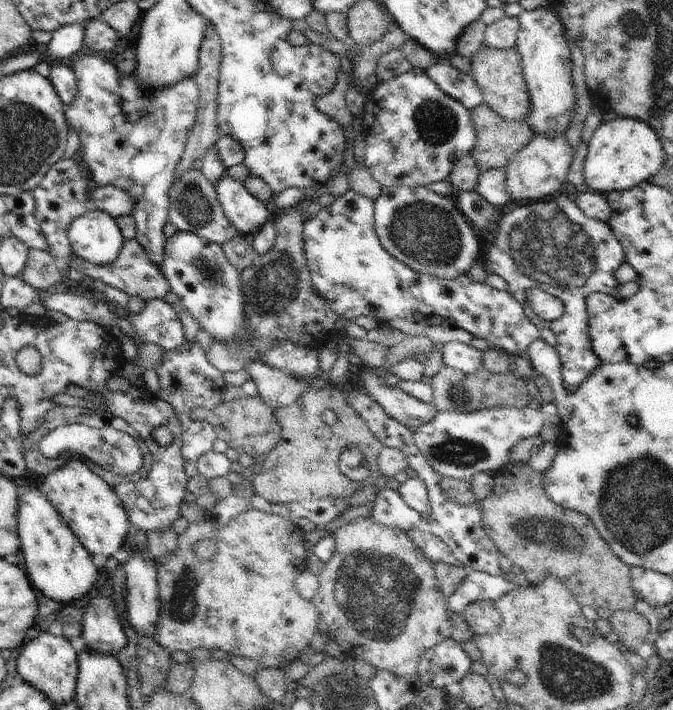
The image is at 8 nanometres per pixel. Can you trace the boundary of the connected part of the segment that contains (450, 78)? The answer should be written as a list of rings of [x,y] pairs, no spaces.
[[[436,63],[425,71],[440,90],[455,98],[469,111],[483,104],[482,90],[470,73],[460,72],[449,63]]]

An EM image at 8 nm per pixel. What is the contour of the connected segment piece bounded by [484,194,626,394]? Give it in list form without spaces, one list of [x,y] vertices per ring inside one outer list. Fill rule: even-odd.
[[[557,194],[552,198],[546,198],[544,201],[536,201],[516,205],[512,212],[508,212],[499,223],[495,225],[495,230],[491,239],[486,244],[486,271],[488,273],[502,276],[508,284],[508,294],[512,294],[516,302],[523,306],[524,314],[539,329],[550,329],[556,334],[558,340],[559,359],[562,366],[562,382],[566,390],[572,394],[578,390],[578,386],[600,366],[601,360],[593,351],[590,340],[590,329],[588,326],[587,302],[589,294],[592,293],[611,293],[618,286],[618,280],[614,272],[626,261],[624,247],[616,240],[615,234],[607,222],[588,218],[585,212],[582,212],[576,206],[576,197],[566,194]],[[538,288],[546,291],[548,294],[559,298],[564,304],[564,316],[555,321],[545,321],[536,316],[530,310],[530,304],[526,302],[526,290]]]

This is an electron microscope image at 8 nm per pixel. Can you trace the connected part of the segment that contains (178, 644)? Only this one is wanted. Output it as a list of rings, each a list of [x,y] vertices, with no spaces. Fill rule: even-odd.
[[[250,508],[250,509],[248,509],[248,510],[246,510],[246,512],[242,512],[242,514],[238,514],[238,516],[232,516],[232,520],[228,520],[228,524],[226,524],[226,526],[220,526],[220,528],[216,528],[216,520],[215,520],[215,519],[214,519],[214,518],[213,518],[213,517],[208,517],[208,516],[207,516],[207,518],[206,518],[206,519],[204,519],[204,520],[200,520],[200,521],[196,521],[196,522],[194,522],[194,523],[190,523],[190,524],[189,524],[189,525],[188,525],[188,528],[186,528],[186,530],[184,530],[184,532],[183,532],[183,533],[182,533],[182,534],[179,534],[179,535],[178,535],[178,540],[177,540],[177,546],[176,546],[176,550],[173,550],[173,551],[172,551],[172,552],[170,552],[170,554],[166,554],[166,556],[162,556],[162,558],[160,558],[160,560],[154,560],[154,568],[156,568],[156,572],[157,572],[157,586],[158,586],[158,594],[160,594],[160,598],[158,598],[158,600],[160,600],[160,620],[158,620],[158,626],[157,626],[157,627],[156,627],[156,638],[155,638],[155,639],[156,639],[156,640],[157,640],[157,641],[158,641],[158,644],[160,644],[160,646],[162,646],[162,648],[165,648],[165,649],[167,649],[167,650],[169,650],[169,651],[170,651],[170,652],[174,652],[174,651],[176,651],[176,650],[182,650],[182,652],[186,652],[186,654],[188,654],[188,652],[192,652],[192,651],[193,651],[193,650],[196,650],[196,648],[206,648],[206,650],[209,650],[209,651],[211,651],[211,650],[217,650],[217,649],[218,649],[218,650],[224,650],[224,652],[227,652],[227,653],[228,653],[228,654],[230,654],[230,655],[234,655],[234,656],[244,656],[244,658],[251,658],[251,659],[252,659],[252,660],[257,660],[257,661],[258,661],[258,662],[259,662],[259,663],[260,663],[260,664],[261,664],[261,665],[262,665],[262,666],[264,666],[264,667],[274,667],[274,668],[277,668],[277,669],[284,669],[284,668],[286,668],[286,666],[288,666],[288,664],[290,664],[290,663],[291,663],[291,662],[294,662],[294,661],[296,661],[296,660],[298,660],[298,659],[299,659],[299,658],[300,658],[300,655],[301,655],[301,653],[302,653],[302,652],[303,652],[303,651],[302,651],[302,650],[304,650],[304,649],[305,649],[305,648],[306,648],[306,647],[308,647],[308,646],[309,646],[309,644],[310,644],[310,641],[311,641],[311,640],[312,640],[312,637],[313,637],[313,636],[314,636],[314,634],[316,634],[316,632],[317,632],[317,631],[318,631],[318,627],[317,627],[317,626],[318,626],[318,620],[319,620],[319,618],[320,618],[320,617],[321,617],[321,616],[320,616],[320,613],[319,613],[319,612],[318,612],[318,609],[317,609],[317,608],[316,608],[316,606],[314,606],[314,603],[313,603],[313,602],[312,602],[312,601],[307,601],[307,600],[306,600],[306,599],[303,599],[303,598],[302,598],[302,597],[301,597],[301,596],[300,596],[300,595],[299,595],[299,594],[298,594],[298,593],[297,593],[297,592],[296,592],[296,589],[295,589],[295,588],[294,588],[294,581],[295,581],[295,580],[296,580],[296,577],[297,577],[297,576],[298,576],[298,575],[299,575],[299,574],[300,574],[300,573],[301,573],[301,572],[304,572],[304,571],[306,571],[306,570],[307,570],[307,566],[308,566],[308,563],[307,563],[307,560],[306,560],[306,550],[307,550],[307,548],[306,548],[306,546],[304,546],[304,533],[305,533],[305,532],[304,532],[304,531],[303,531],[303,530],[302,530],[302,529],[300,529],[300,527],[298,527],[298,525],[296,525],[296,523],[294,523],[294,522],[290,522],[290,521],[289,521],[289,520],[286,520],[286,519],[284,519],[284,518],[282,518],[282,517],[280,517],[280,516],[278,516],[278,515],[273,515],[273,514],[268,514],[268,513],[266,513],[266,512],[262,512],[262,511],[260,511],[260,510],[256,510],[256,509],[254,509],[254,508]],[[214,536],[215,536],[215,537],[216,537],[216,538],[215,538],[215,543],[216,543],[216,552],[215,552],[215,554],[214,554],[214,555],[213,555],[213,557],[212,557],[212,559],[211,559],[211,560],[209,560],[209,561],[206,561],[206,562],[203,562],[203,561],[200,561],[200,560],[199,560],[199,559],[198,559],[198,558],[197,558],[197,556],[196,556],[196,555],[195,555],[195,553],[194,553],[194,550],[193,550],[193,547],[194,547],[194,546],[195,546],[195,545],[196,545],[196,544],[197,544],[197,543],[198,543],[198,542],[199,542],[199,541],[200,541],[200,540],[202,540],[202,539],[211,539],[211,538],[212,538],[212,537],[214,537]]]

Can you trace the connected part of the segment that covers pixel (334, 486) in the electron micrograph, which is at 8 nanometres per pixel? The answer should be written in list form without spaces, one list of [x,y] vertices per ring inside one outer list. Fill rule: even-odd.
[[[334,386],[309,388],[290,406],[275,410],[274,416],[280,423],[282,434],[276,446],[261,462],[276,466],[272,466],[268,472],[257,469],[257,476],[252,481],[256,495],[270,500],[272,504],[326,497],[350,498],[356,490],[373,485],[382,476],[377,458],[384,446],[373,437],[364,418],[346,402],[345,394],[342,389]],[[326,408],[336,414],[336,422],[332,422],[330,426],[322,420]],[[356,447],[360,450],[359,455],[368,462],[368,470],[372,472],[362,481],[352,481],[338,466],[343,450],[353,450]]]

